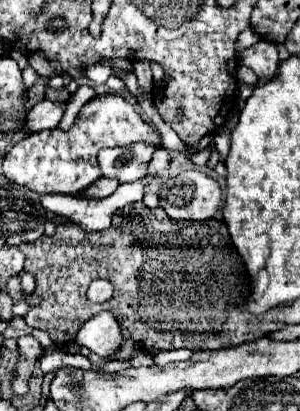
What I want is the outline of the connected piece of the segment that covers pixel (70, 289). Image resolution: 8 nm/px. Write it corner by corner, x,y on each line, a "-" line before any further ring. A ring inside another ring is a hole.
132,203
114,215
110,231
110,241
96,237
96,243
92,243
88,233
84,233
76,223
70,223
56,227
52,237
44,235
36,243
18,245
26,255
26,271
36,277
36,295
42,299
40,307
32,307
26,315
28,327
42,329
52,337
52,341
66,345
74,341
86,319
96,315
100,309
110,309
116,313
118,323
130,331
130,339
150,355
184,347
190,351
232,347
282,327
282,323
270,323
268,329
268,325
258,321
256,315
248,313
242,303
234,307
234,289
248,289
248,275
222,221
210,219
200,223
180,223
168,219
160,207
148,209
144,203
-
94,279
108,279
114,285
114,297
108,303
90,303
86,299
88,285

